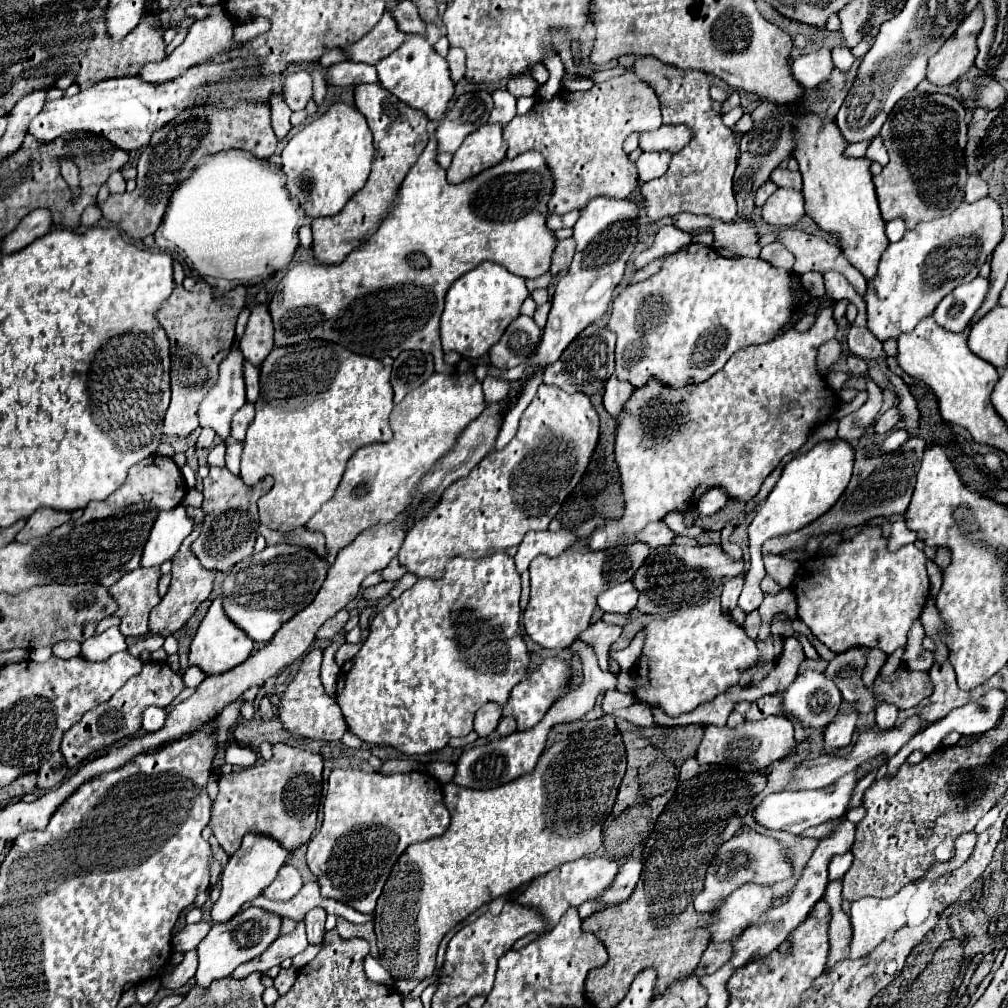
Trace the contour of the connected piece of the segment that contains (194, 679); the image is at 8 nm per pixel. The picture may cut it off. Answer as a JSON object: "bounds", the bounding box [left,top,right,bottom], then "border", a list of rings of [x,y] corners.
{"bounds":[183,666,205,688],"border":[[[189,666],[189,668],[185,670],[185,674],[183,674],[185,686],[191,686],[191,688],[197,688],[203,680],[205,680],[205,674],[203,674],[203,670],[199,670],[197,666]]]}

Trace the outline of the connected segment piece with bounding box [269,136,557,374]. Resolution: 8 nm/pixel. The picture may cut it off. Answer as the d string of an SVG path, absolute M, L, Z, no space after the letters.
M431 136L423 154L399 186L395 202L375 234L349 252L341 264L325 266L317 262L299 262L283 276L269 304L275 326L275 346L321 338L371 358L397 358L401 350L423 350L433 354L435 372L450 374L455 368L443 362L439 334L443 300L449 286L483 260L501 264L523 278L537 278L549 270L557 240L545 226L553 182L543 156L539 152L525 152L515 160L503 160L461 184L449 184L445 180L445 170L435 162L435 148L437 142Z

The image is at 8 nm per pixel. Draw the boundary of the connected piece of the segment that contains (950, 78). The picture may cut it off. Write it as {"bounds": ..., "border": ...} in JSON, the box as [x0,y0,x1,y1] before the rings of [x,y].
{"bounds":[927,8,983,86],"border":[[[975,8],[957,28],[957,32],[929,58],[927,80],[935,86],[949,86],[961,80],[977,56],[975,38],[983,26],[983,14]]]}

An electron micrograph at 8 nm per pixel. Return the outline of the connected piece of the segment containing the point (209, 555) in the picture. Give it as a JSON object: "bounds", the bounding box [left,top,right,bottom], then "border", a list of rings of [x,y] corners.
{"bounds":[191,466,273,572],"border":[[[209,466],[209,476],[203,480],[203,532],[191,544],[191,552],[199,558],[199,562],[209,570],[227,572],[239,560],[249,558],[253,552],[253,544],[257,538],[259,528],[259,514],[257,514],[257,500],[269,492],[273,486],[273,478],[265,476],[259,484],[247,486],[239,476],[231,474],[227,468]]]}

